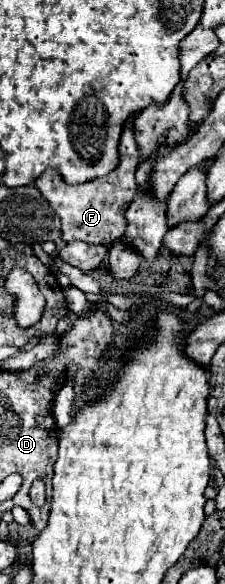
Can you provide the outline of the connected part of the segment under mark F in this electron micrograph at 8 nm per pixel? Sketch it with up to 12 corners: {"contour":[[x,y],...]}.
{"contour":[[119,141],[119,167],[67,185],[45,169],[35,187],[61,217],[65,243],[111,243],[137,193],[137,143]]}

